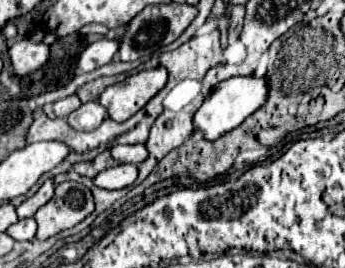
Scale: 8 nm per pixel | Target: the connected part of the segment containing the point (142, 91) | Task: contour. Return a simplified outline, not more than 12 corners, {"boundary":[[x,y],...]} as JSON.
{"boundary":[[165,67],[107,87],[99,103],[127,121],[165,87]]}

